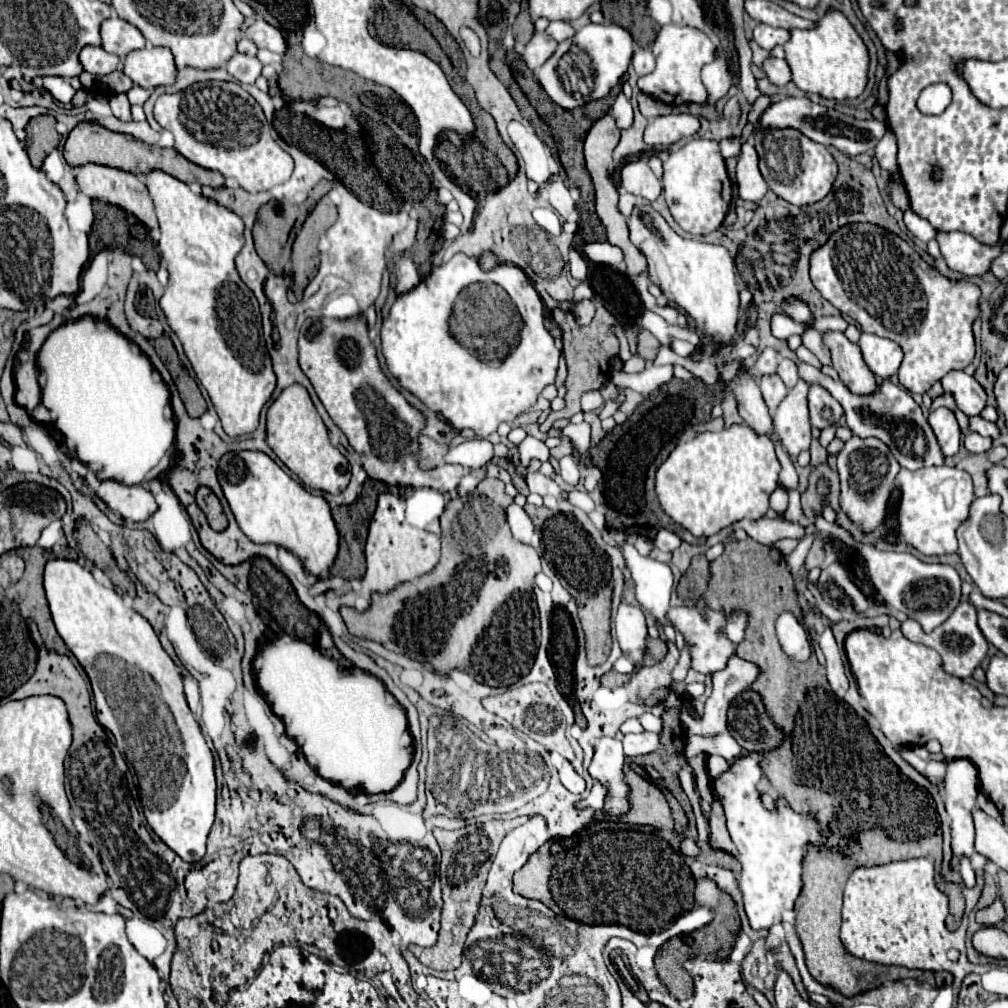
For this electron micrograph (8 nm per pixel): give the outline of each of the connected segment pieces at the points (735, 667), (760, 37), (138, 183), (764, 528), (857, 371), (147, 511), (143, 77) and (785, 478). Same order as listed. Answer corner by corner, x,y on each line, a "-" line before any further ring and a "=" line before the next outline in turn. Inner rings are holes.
735,656
729,660
725,670
711,676
713,692
705,702
705,714
701,716
703,734
713,736
727,730
727,710
731,702
735,700
735,696
747,690
759,678
759,674
761,668
757,664
=
757,24
757,28
753,30
753,40
765,48
771,50
775,44
785,44
789,40
789,32
785,28
775,28
769,24
=
85,164
75,168
75,178
77,184
81,188
81,192
85,196
89,196
91,200
103,200
107,204
113,204
129,214
133,214
137,220
141,220
143,224
147,224
147,228
157,228
157,216
155,216
155,206
149,198
147,186
141,180
141,176
131,174
131,172
123,172
117,168
109,168
109,166
99,166
99,164
=
759,518
759,520
741,520
733,524
733,528
743,528
755,542
773,546
777,540
783,538
797,538
801,540
805,536
805,528
799,524
781,524
781,520
771,518
=
827,330
823,334
823,342
831,350
833,368
837,370
839,378
847,384
853,394
871,394
877,388
875,376
865,364
859,344
851,342
843,332
=
91,480
89,488
117,514
123,516
123,520
131,520
131,522
145,522
149,516
153,516
157,512
157,502
153,498
153,494
145,488
145,486
125,486
119,484
115,480
=
157,46
133,50
123,62
123,72
143,88
169,86
175,82
173,54
169,48
=
775,442
775,450
777,450
777,458
781,462
781,472
779,472
779,486
785,488
785,490
793,490
797,488
797,472
795,472
795,466
789,458
789,454
783,450
781,444

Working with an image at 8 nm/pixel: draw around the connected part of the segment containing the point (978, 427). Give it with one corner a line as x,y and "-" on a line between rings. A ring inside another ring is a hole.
981,416
977,418
969,418
969,430
977,432
981,436
989,436
989,438
999,438
999,428
993,422
983,420

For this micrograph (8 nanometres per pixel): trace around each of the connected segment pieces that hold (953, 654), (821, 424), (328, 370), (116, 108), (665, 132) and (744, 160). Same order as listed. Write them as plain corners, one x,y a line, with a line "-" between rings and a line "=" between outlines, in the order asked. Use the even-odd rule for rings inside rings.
961,602
955,608
955,612
949,616
949,620
945,620
933,632
923,632
921,630
921,624
915,622
915,620
911,620
911,618
903,622
901,630
903,630
903,634
909,640
919,642
919,644
925,644
925,646
937,650
939,656
941,656
941,662
943,662
943,670
947,674
957,676
957,678
963,678
963,680
973,674
973,670
981,664
981,660
987,654
987,640
985,640
985,636
981,634
979,626
977,626
977,610
969,602
=
811,384
809,388
809,412
811,412
811,426
819,430
831,424
839,424
839,418
843,416
841,404
823,386
817,384
=
363,316
347,320
307,320
299,336
299,364
333,422
361,454
363,468
371,478
393,486
435,488
437,492
451,492
457,488
465,474
463,470
423,472
417,468
417,440
425,420
383,374
=
115,94
111,100
109,100
109,104
111,104
111,110
113,110
113,114
121,120
121,122
131,122
131,104
129,104
129,100
127,100
127,96
125,94
=
669,114
649,122
645,130
645,142
651,146
671,146
683,138
691,138
699,132
701,122
691,114
=
745,142
741,146
739,162
737,162
737,188
739,198
747,202
759,202
767,192
767,182
763,180
759,168
757,168
757,152
755,148

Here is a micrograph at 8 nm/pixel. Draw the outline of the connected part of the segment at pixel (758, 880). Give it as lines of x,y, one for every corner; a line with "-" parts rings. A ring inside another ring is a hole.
749,754
731,764
713,786
725,808
727,828
737,844
737,860
741,862
741,876
737,880
743,894
745,912
751,928
771,928
781,920
785,908
793,908
801,894
801,874
807,850
817,844
825,844
825,836
819,832
819,822
813,814
795,812
785,798
775,798
775,812
767,810
759,798
757,782
763,776
759,766
759,754

